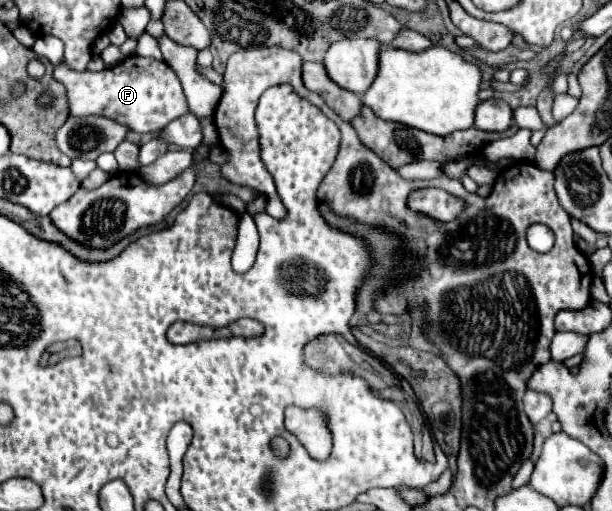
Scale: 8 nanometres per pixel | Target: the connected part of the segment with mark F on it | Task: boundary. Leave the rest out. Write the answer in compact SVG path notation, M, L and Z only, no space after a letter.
M128 56L102 72L74 72L60 62L54 76L66 86L70 116L108 116L132 132L146 134L160 132L172 120L188 114L188 102L176 72L154 58Z

